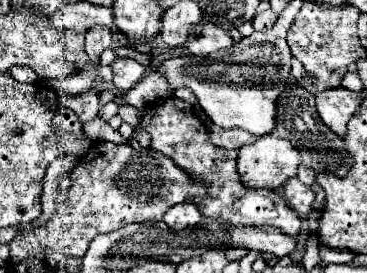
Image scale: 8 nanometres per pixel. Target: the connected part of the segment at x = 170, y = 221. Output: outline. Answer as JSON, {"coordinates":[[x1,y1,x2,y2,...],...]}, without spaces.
{"coordinates":[[181,203,181,205,171,207,171,209,165,213,163,221,165,221,171,229,181,231,181,229,187,229,187,227,195,227,195,225,201,221,201,213,199,213,199,209,197,209,195,205,191,205,191,203]]}

